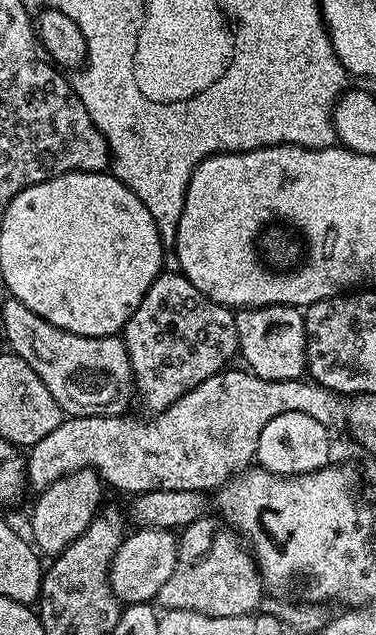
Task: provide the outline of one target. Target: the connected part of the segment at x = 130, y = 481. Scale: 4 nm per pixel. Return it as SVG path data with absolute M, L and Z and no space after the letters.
M232 369L211 375L146 422L119 414L66 417L55 432L28 447L28 485L40 492L71 472L91 469L100 474L106 487L126 490L129 496L152 490L213 492L254 461L259 435L275 416L303 412L303 416L319 420L326 428L346 421L347 406L342 395L312 380L263 380L248 369Z

